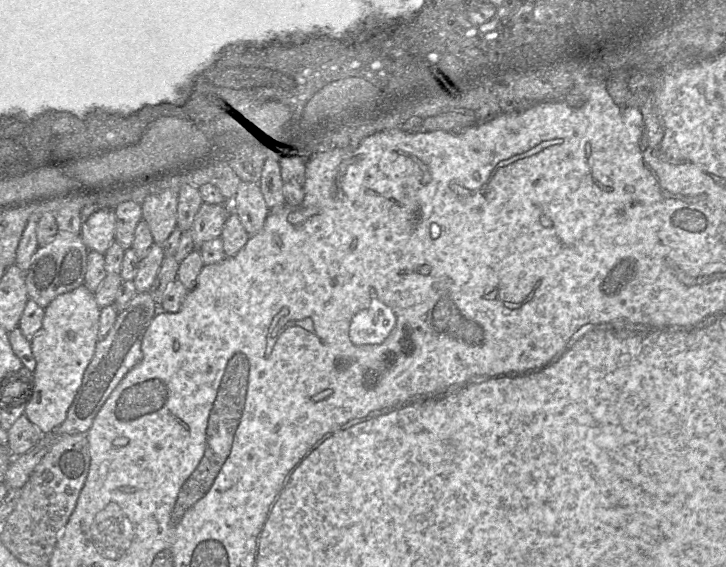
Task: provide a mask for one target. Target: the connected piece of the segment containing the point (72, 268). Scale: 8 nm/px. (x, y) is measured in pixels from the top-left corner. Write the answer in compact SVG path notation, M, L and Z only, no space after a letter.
M60 232L34 254L30 267L25 272L25 282L29 299L46 308L57 296L70 292L84 284L88 252L80 234Z

